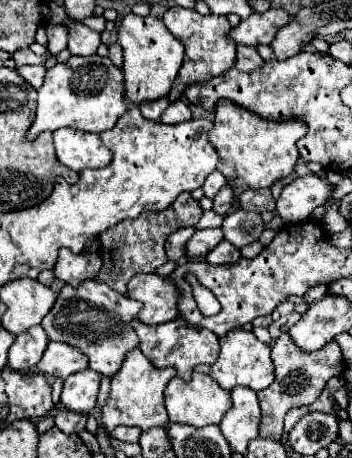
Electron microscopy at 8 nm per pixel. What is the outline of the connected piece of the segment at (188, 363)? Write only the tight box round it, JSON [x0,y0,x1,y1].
[131,317,219,381]

